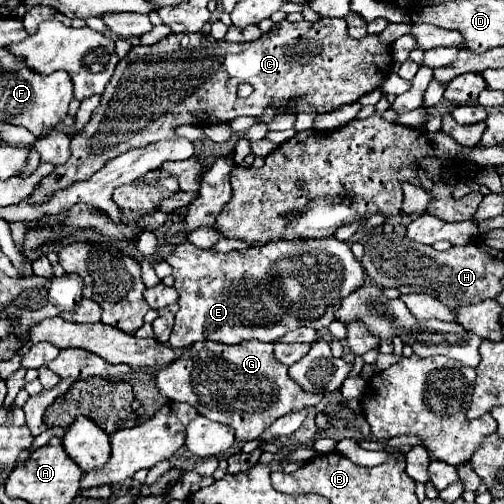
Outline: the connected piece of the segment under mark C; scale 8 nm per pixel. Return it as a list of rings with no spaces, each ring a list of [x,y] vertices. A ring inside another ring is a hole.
[[[284,19],[278,25],[274,25],[269,33],[261,35],[261,39],[257,39],[257,41],[253,41],[253,43],[225,43],[225,41],[215,41],[215,39],[209,37],[209,35],[197,33],[197,35],[169,35],[169,37],[165,37],[163,41],[159,41],[159,43],[155,43],[155,45],[149,45],[149,47],[137,45],[137,47],[133,47],[133,49],[127,53],[125,59],[119,61],[119,65],[117,65],[117,69],[115,69],[111,81],[107,83],[107,87],[105,87],[105,91],[103,91],[103,95],[101,95],[101,103],[99,103],[97,109],[93,111],[89,123],[71,139],[71,157],[69,157],[69,163],[55,167],[55,171],[53,171],[51,175],[43,177],[41,183],[39,183],[39,185],[35,187],[35,191],[33,191],[33,199],[35,199],[35,203],[43,203],[43,201],[47,199],[49,193],[59,191],[59,189],[65,189],[65,187],[71,187],[71,185],[77,183],[77,181],[89,179],[89,177],[91,177],[93,173],[97,173],[109,159],[113,159],[113,157],[117,157],[117,155],[121,155],[121,153],[127,153],[129,149],[145,147],[145,145],[149,145],[149,143],[161,141],[161,139],[173,139],[173,137],[175,137],[175,127],[177,127],[177,125],[199,125],[199,127],[203,127],[203,125],[211,125],[211,123],[217,123],[217,121],[225,121],[225,123],[227,123],[227,121],[231,121],[231,119],[235,119],[235,117],[241,117],[241,115],[263,115],[265,107],[271,105],[271,103],[275,105],[275,109],[291,109],[291,111],[315,109],[315,111],[319,111],[319,113],[329,113],[329,111],[333,111],[333,109],[337,109],[337,107],[355,103],[361,95],[365,95],[365,93],[377,89],[377,87],[381,85],[381,81],[385,79],[385,75],[391,73],[391,63],[393,63],[393,61],[391,61],[391,49],[389,49],[389,45],[381,43],[381,41],[377,39],[377,35],[367,35],[365,39],[359,39],[359,41],[351,39],[349,33],[347,33],[347,23],[345,23],[345,19],[321,19],[319,23],[310,23],[305,20],[292,23]],[[241,83],[249,83],[249,85],[255,87],[255,91],[253,91],[249,97],[245,97],[245,99],[241,99],[241,97],[237,95],[237,85],[241,85]]]

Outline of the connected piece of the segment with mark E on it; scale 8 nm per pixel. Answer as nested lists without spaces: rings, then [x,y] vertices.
[[[335,237],[329,239],[295,239],[265,243],[247,251],[219,253],[215,249],[199,249],[189,241],[173,245],[173,253],[165,259],[173,267],[173,287],[179,291],[179,311],[175,315],[175,327],[169,339],[171,347],[189,347],[197,341],[217,341],[225,345],[237,345],[241,341],[259,339],[275,343],[287,331],[301,325],[311,325],[315,331],[329,327],[341,299],[361,287],[363,267],[355,261],[351,247]]]

